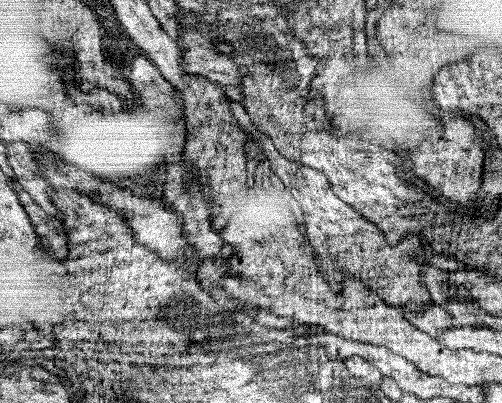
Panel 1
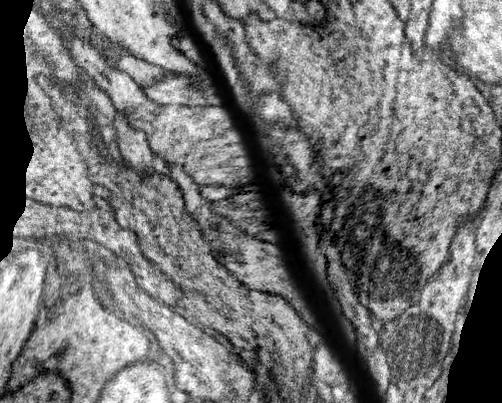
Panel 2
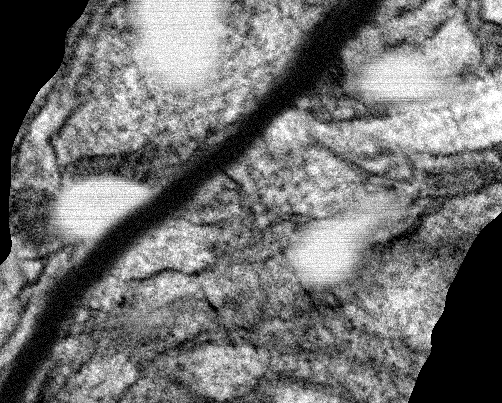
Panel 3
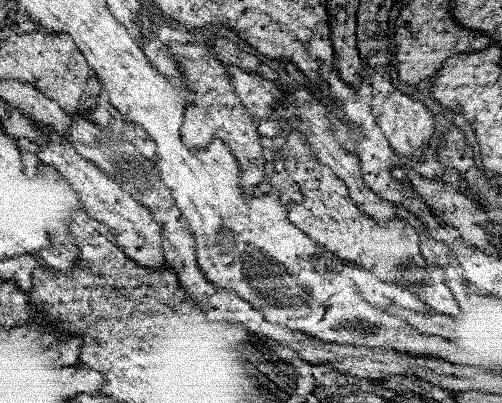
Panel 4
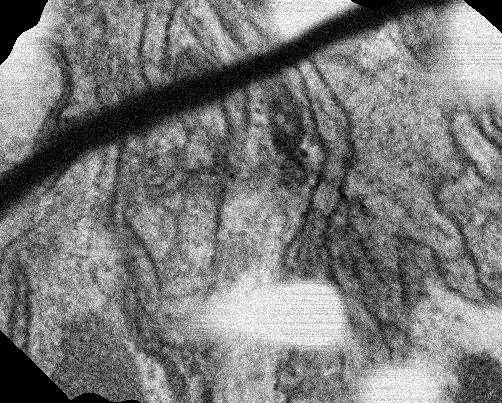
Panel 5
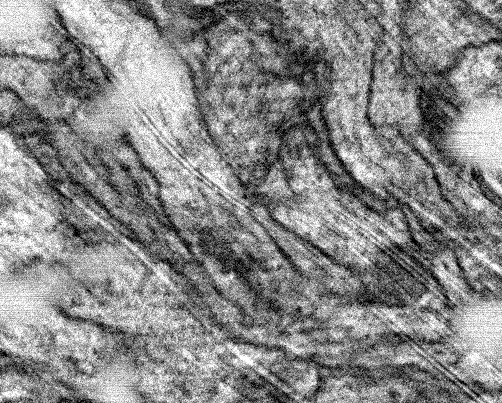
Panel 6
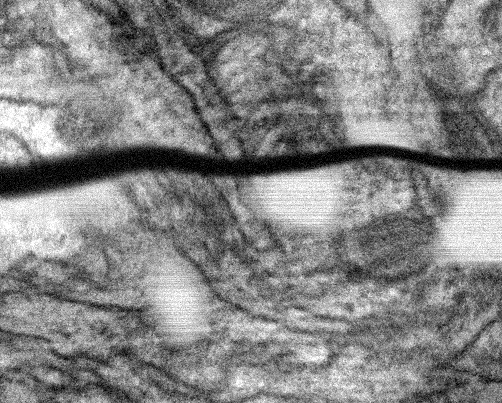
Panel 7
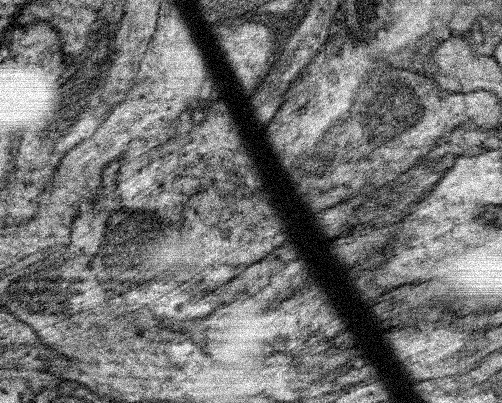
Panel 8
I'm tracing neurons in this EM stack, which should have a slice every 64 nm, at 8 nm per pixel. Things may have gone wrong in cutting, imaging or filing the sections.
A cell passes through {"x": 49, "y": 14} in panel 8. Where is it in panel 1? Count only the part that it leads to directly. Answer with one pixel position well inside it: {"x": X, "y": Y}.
{"x": 408, "y": 33}

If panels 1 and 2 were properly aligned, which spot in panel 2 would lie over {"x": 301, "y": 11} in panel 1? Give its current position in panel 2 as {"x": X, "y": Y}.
{"x": 82, "y": 194}

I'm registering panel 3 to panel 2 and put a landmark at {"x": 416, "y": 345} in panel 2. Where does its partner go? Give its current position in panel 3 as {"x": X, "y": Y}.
{"x": 39, "y": 217}

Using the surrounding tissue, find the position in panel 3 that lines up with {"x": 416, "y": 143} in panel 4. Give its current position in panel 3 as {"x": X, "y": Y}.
{"x": 199, "y": 369}

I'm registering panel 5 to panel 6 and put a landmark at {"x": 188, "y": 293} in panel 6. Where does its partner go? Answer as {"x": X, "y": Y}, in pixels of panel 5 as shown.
{"x": 344, "y": 161}

